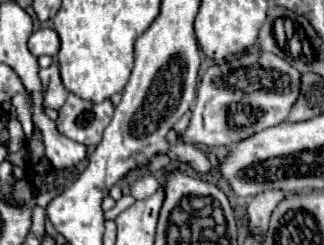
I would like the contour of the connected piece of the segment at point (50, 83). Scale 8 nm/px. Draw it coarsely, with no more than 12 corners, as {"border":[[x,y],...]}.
{"border":[[58,62],[40,70],[44,106],[60,110],[68,98]]}

